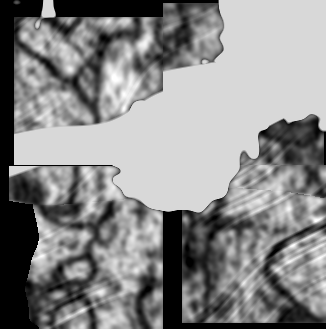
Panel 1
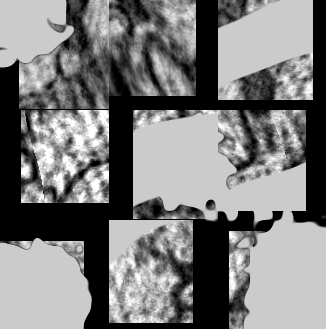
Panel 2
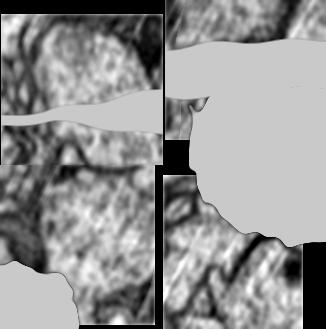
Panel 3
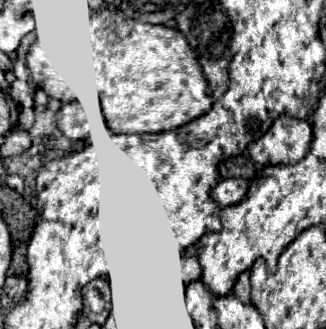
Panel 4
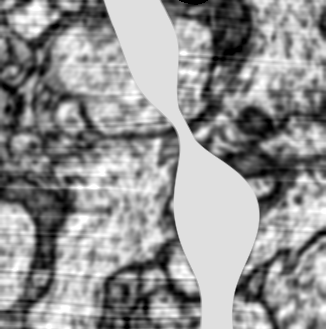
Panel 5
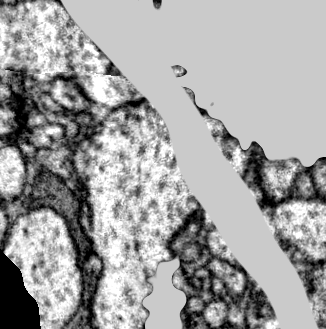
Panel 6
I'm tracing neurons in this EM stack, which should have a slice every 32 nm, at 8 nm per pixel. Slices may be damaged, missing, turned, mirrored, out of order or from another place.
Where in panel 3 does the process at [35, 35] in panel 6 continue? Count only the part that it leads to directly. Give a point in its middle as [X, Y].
[100, 85]

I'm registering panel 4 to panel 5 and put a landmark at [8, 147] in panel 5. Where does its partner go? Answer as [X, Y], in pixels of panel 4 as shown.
[5, 149]

